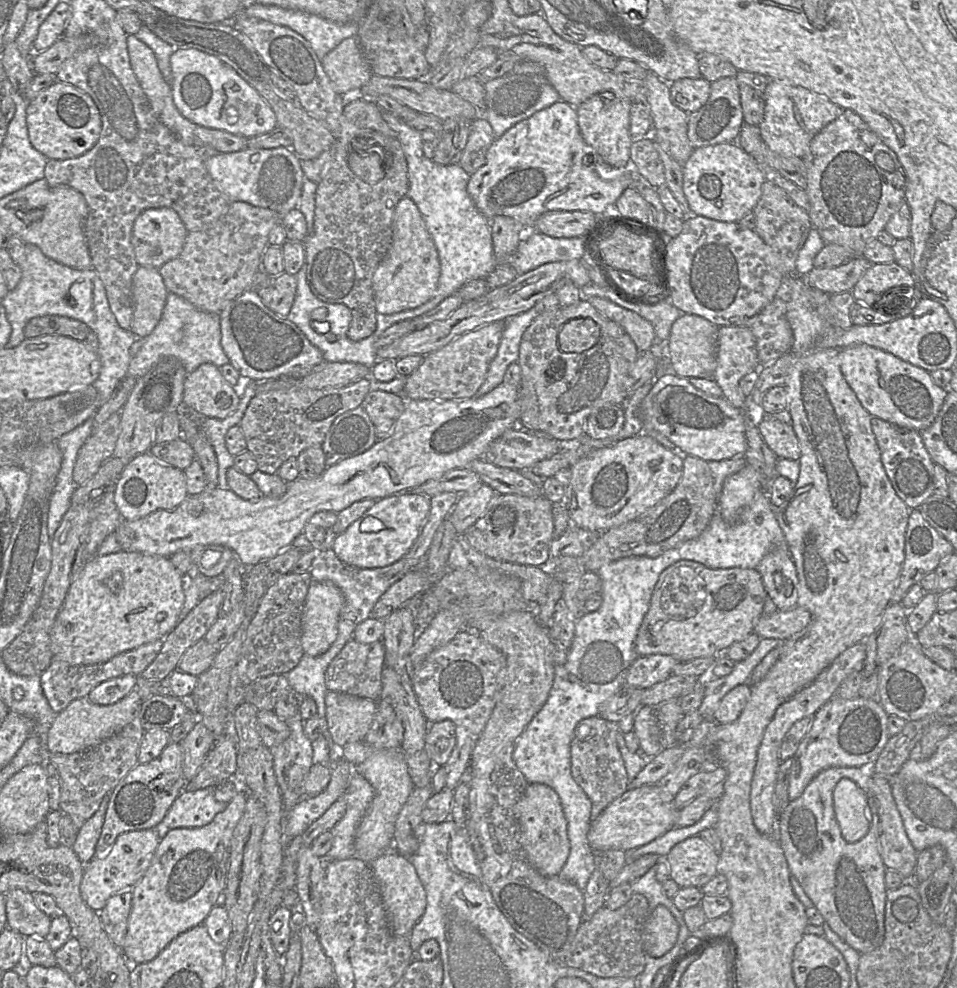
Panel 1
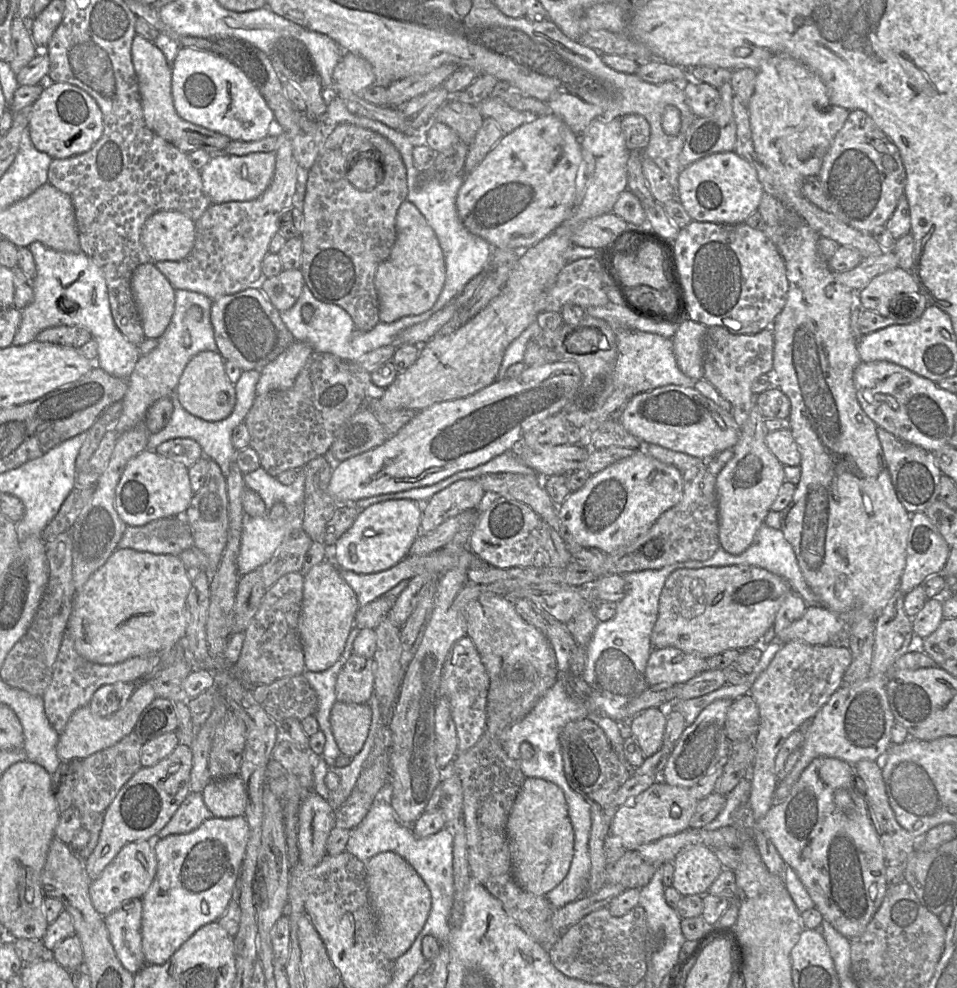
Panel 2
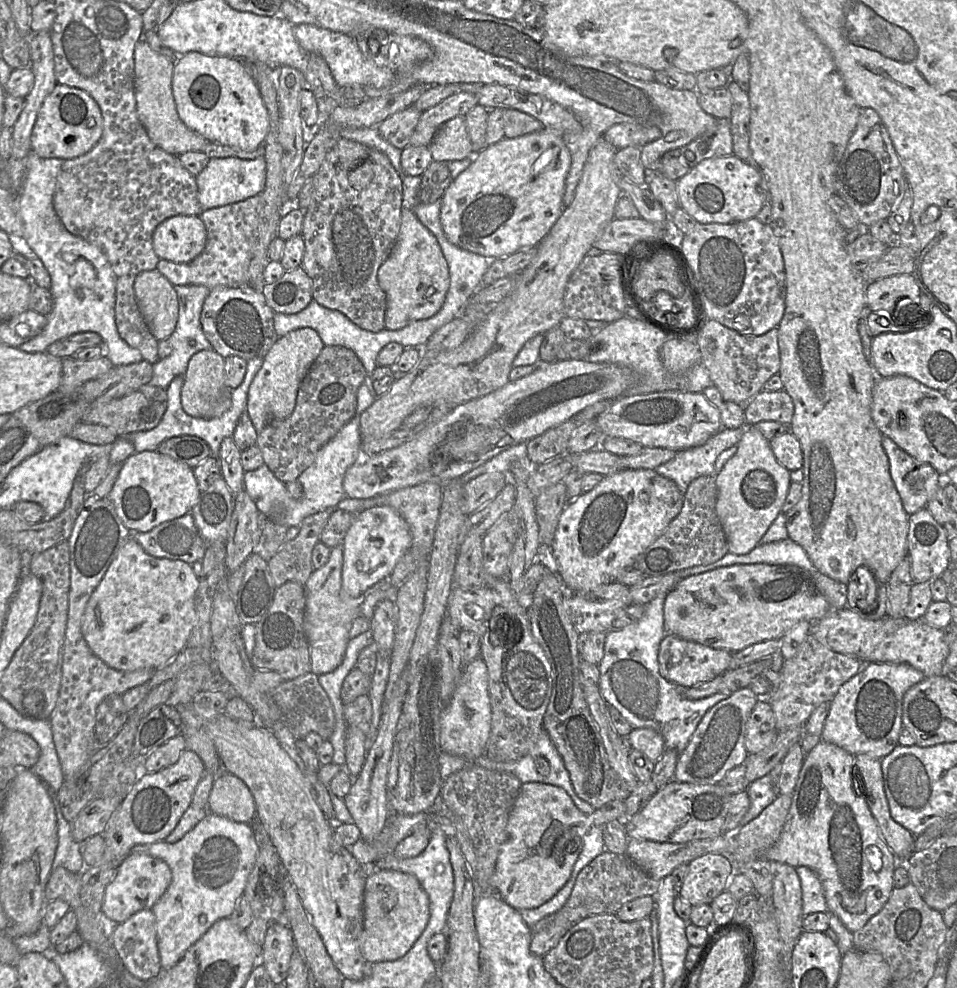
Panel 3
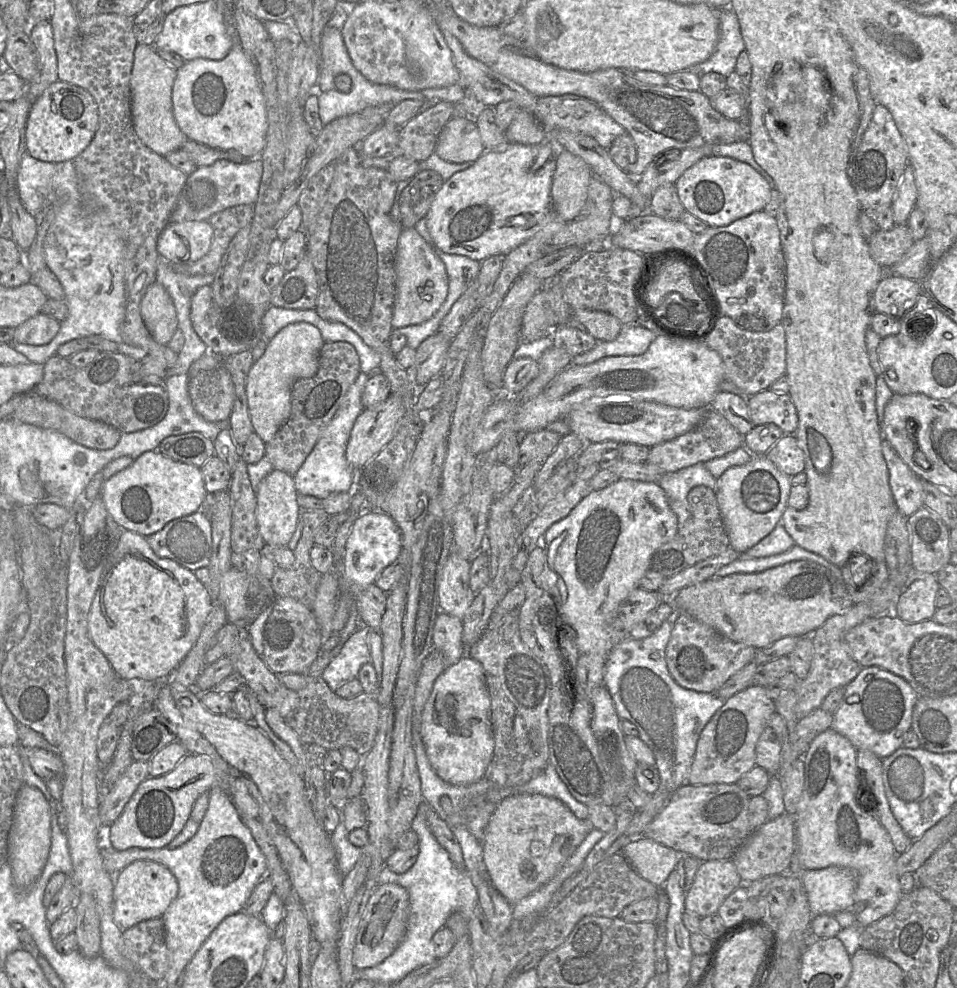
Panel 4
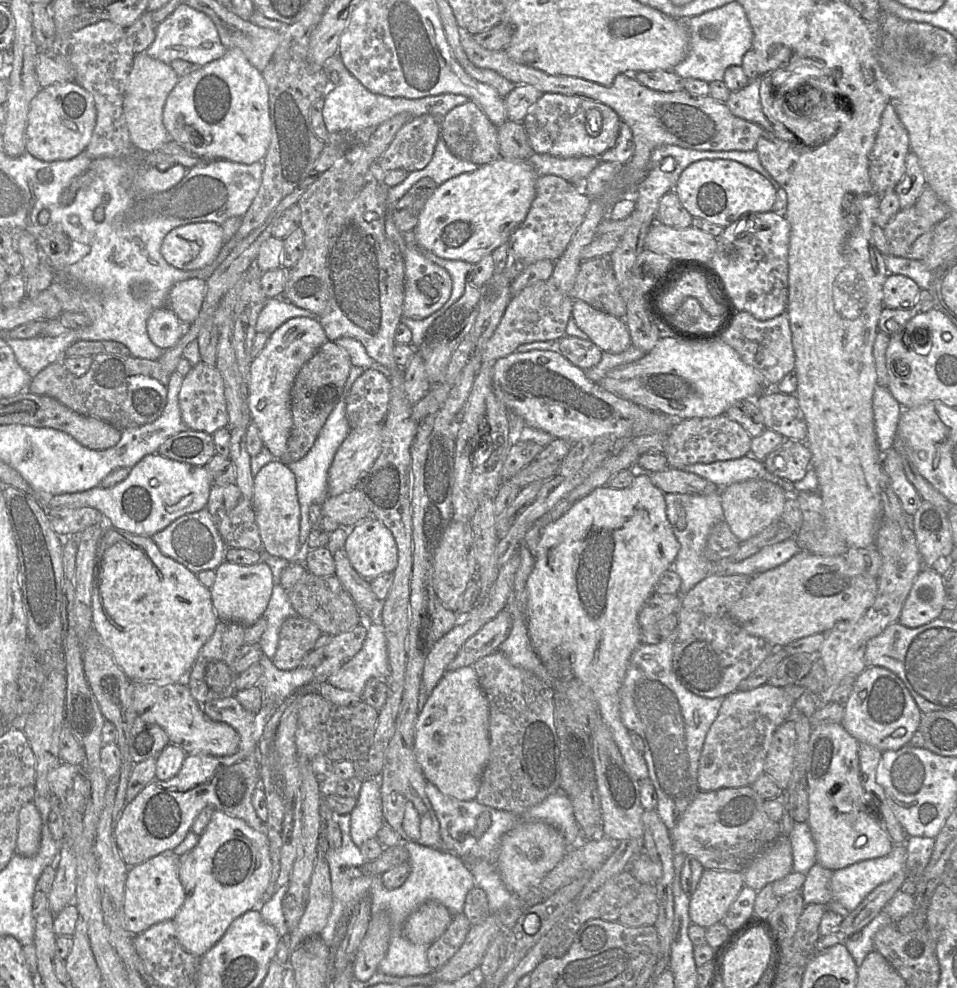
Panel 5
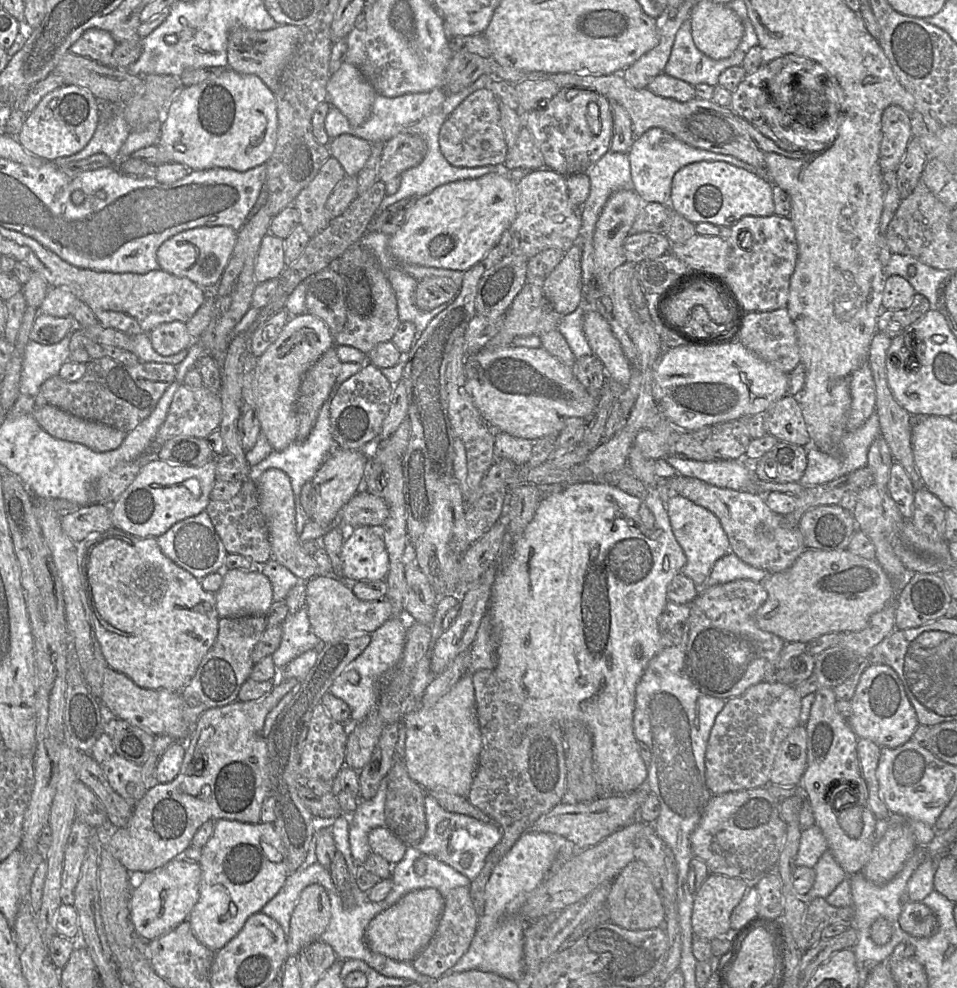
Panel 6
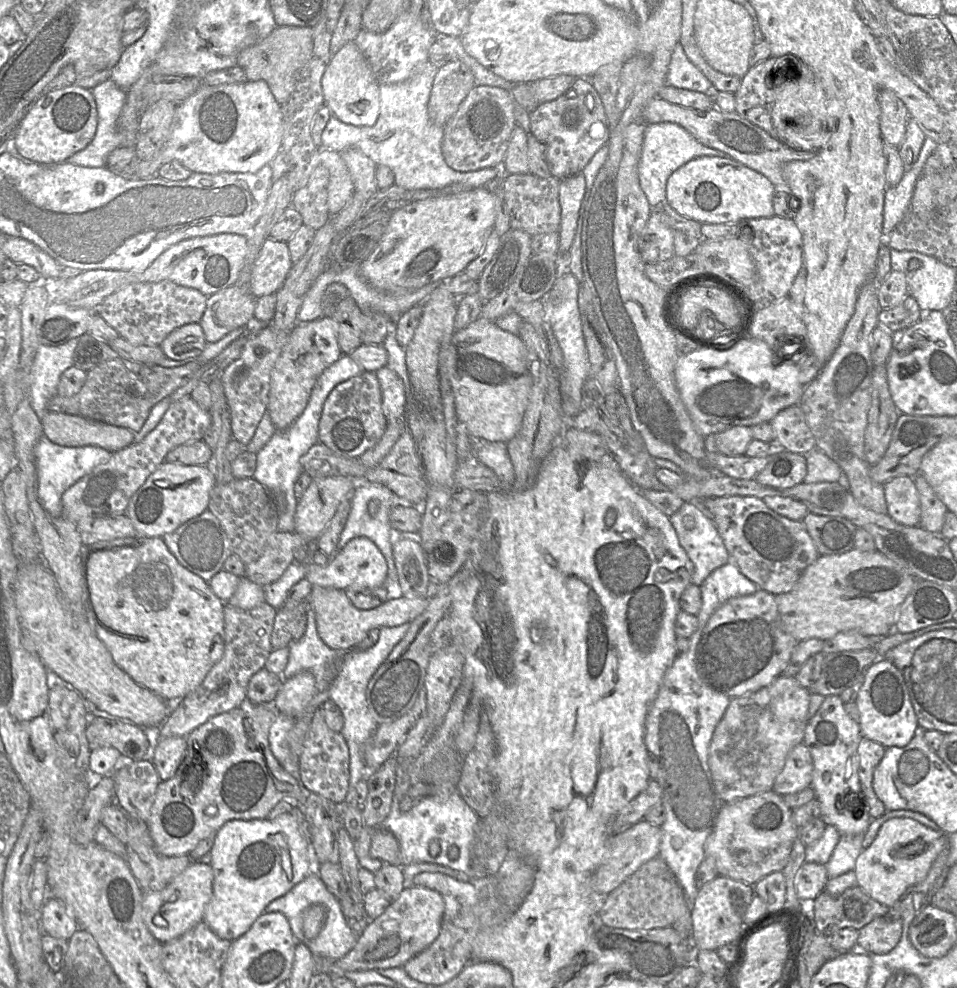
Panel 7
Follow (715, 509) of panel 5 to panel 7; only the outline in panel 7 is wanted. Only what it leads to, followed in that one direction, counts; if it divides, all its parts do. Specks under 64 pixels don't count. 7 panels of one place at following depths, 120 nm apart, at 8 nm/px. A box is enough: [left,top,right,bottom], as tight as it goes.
[669,502,730,586]

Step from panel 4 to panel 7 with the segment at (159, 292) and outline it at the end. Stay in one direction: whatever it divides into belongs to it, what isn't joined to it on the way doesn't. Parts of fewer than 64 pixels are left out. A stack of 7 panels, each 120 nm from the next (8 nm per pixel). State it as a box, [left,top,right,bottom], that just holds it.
[160,323,207,360]

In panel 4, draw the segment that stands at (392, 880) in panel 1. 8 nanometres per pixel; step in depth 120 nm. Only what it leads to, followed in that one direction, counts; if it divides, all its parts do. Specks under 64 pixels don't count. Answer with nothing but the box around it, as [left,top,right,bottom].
[353,884,409,970]

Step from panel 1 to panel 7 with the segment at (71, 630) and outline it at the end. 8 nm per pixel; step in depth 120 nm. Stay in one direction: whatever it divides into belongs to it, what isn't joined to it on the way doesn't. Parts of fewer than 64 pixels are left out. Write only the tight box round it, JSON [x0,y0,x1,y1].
[84,537,224,704]

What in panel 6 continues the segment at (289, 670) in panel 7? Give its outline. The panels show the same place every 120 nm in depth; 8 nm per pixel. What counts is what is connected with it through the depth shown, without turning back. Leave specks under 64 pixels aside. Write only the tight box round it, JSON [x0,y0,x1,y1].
[271,608,323,670]

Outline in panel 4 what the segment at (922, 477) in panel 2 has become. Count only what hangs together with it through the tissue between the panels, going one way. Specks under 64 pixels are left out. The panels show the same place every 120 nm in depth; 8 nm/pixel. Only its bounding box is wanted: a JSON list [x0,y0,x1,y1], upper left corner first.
[881,439,924,517]

